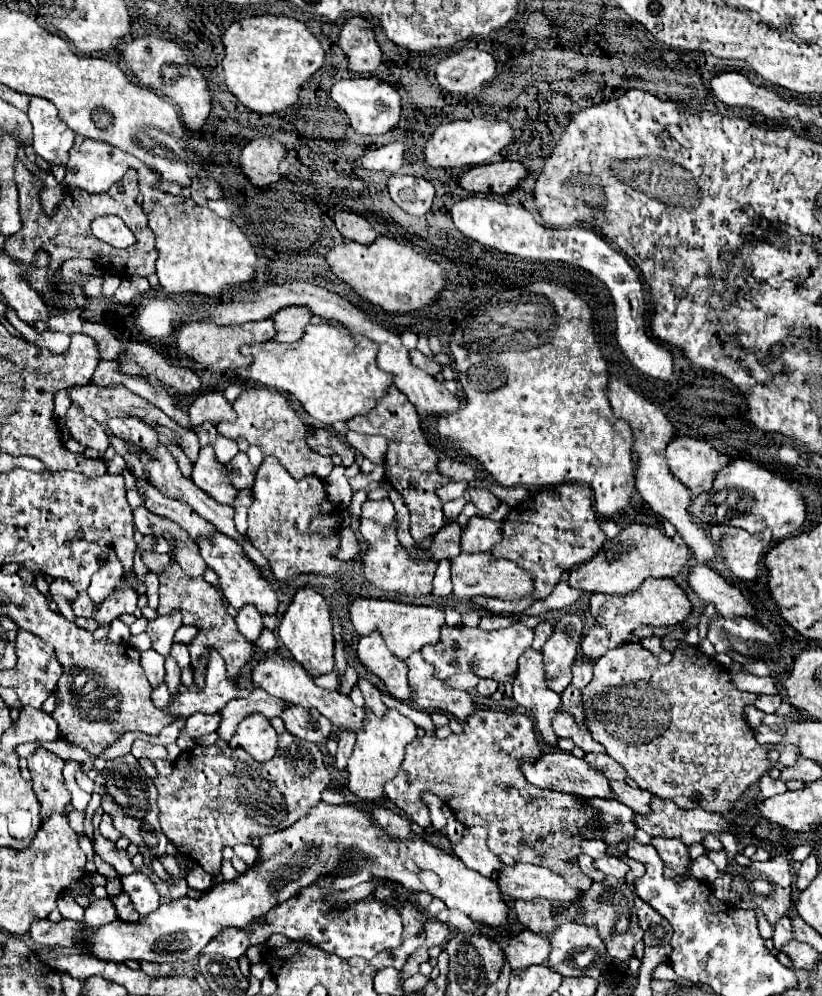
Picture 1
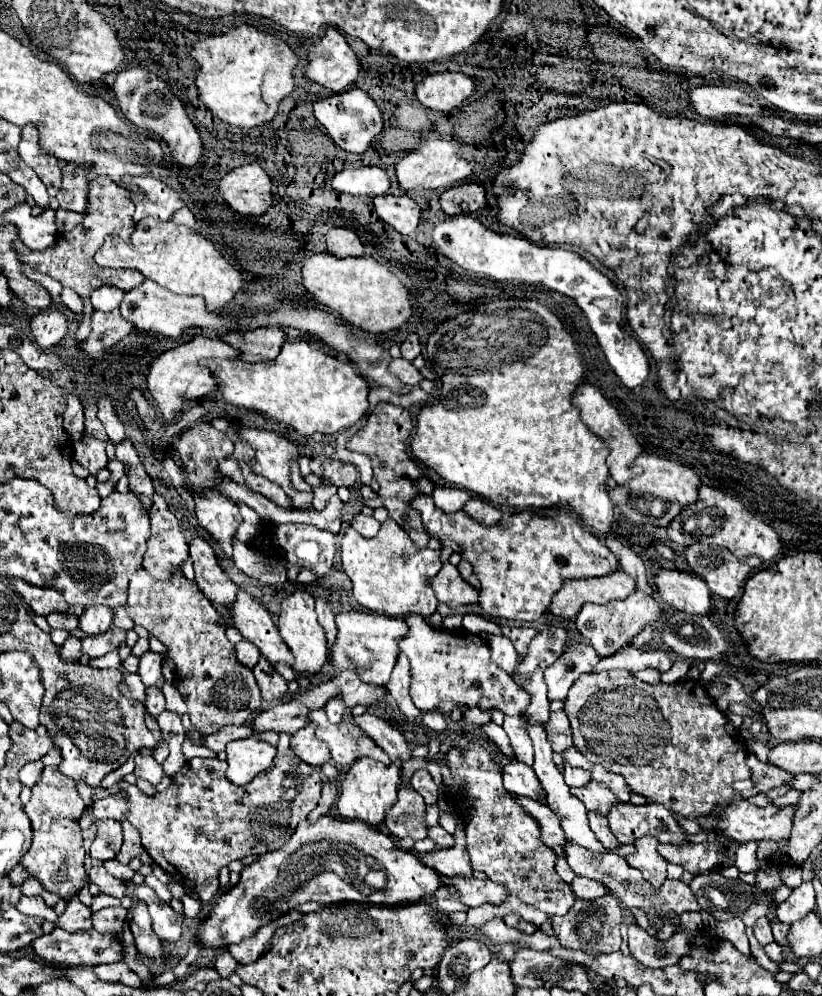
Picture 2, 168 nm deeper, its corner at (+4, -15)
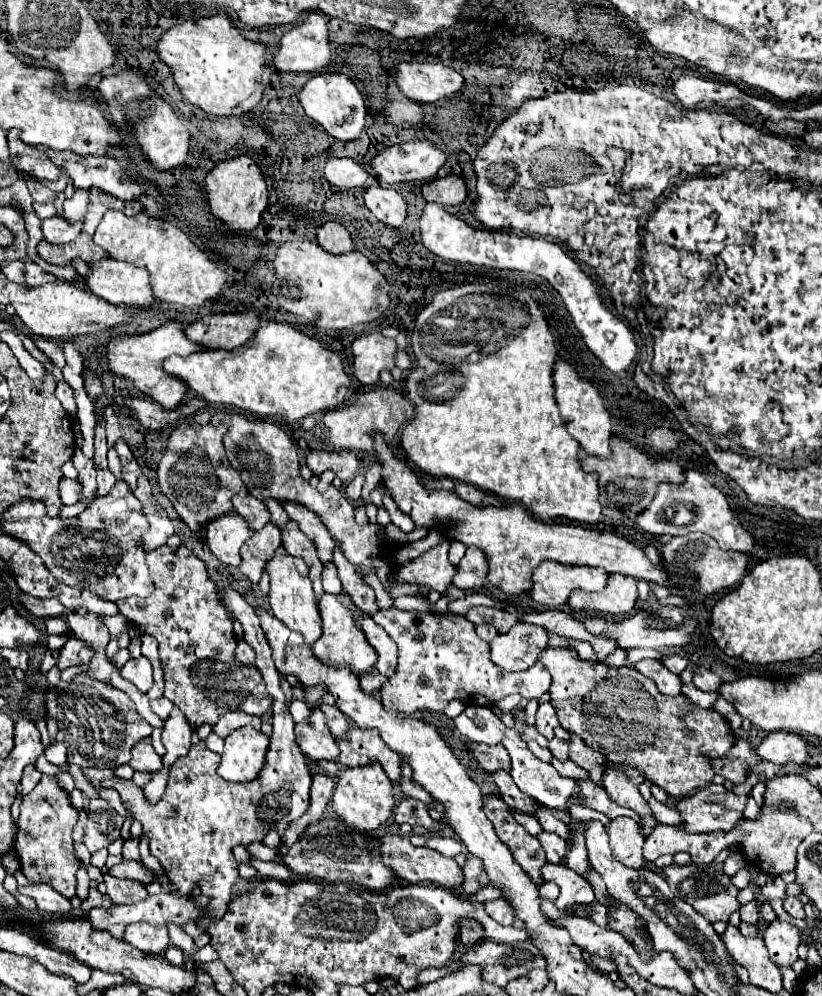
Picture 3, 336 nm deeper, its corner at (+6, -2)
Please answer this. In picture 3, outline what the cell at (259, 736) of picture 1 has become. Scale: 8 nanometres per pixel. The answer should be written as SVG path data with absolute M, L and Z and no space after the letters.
M240 727L224 739L224 753L218 775L226 781L250 781L262 765L268 749L268 735L254 727Z

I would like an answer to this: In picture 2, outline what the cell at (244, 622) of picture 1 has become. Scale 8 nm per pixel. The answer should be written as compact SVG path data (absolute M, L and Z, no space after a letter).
M242 640L236 644L236 658L242 666L254 668L260 658L260 650L254 644L248 644L248 640Z

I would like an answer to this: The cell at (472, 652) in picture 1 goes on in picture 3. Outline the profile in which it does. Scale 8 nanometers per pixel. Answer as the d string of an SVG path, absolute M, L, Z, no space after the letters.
M390 607L374 613L372 619L398 645L398 671L380 689L386 711L404 715L418 709L442 711L452 699L460 699L466 705L494 705L512 693L518 693L524 699L540 699L550 689L552 679L542 663L532 665L522 673L502 671L490 659L489 643L478 639L474 625L462 615L420 613Z

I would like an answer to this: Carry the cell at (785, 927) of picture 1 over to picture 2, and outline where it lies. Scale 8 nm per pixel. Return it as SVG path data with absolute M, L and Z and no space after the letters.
M764 916L764 918L758 918L758 922L756 922L756 926L754 926L754 936L756 936L756 940L762 944L762 946L766 946L768 942L772 942L774 938L772 938L772 932L770 932L770 920Z

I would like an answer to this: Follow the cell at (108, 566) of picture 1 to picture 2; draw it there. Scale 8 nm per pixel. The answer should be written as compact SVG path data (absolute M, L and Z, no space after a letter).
M90 606L80 616L78 628L90 636L104 634L108 632L108 628L112 628L112 616L114 616L114 610L108 606Z

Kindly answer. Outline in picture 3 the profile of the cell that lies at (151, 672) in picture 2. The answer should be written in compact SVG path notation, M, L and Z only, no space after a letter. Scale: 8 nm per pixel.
M142 655L138 659L130 659L122 669L122 677L132 681L142 693L152 687L152 663Z

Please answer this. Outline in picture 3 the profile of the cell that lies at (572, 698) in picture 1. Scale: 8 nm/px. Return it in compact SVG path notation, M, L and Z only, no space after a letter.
M540 703L538 707L538 713L536 713L536 729L548 739L552 741L554 739L554 729L558 727L558 717L556 717L556 711L550 703Z

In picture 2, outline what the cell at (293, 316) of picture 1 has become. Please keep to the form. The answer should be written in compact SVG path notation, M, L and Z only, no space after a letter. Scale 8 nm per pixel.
M262 326L248 332L226 332L218 338L240 350L240 360L266 362L276 358L276 352L280 352L280 344L286 342L286 332L278 326Z

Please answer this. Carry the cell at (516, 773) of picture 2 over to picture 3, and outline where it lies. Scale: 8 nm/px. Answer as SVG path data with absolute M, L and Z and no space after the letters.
M468 743L468 749L472 751L476 763L486 771L510 771L510 755L502 745L482 745L482 743Z

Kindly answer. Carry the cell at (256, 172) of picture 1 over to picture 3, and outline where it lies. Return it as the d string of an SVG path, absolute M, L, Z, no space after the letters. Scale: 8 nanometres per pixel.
M232 157L216 165L208 175L206 175L206 191L208 191L208 203L212 213L228 223L228 227L236 233L250 233L256 229L260 223L262 211L268 205L268 187L266 187L266 177L262 175L258 163L252 157Z

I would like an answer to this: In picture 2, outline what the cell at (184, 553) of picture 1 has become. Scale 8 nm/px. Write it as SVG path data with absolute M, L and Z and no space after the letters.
M152 494L152 506L148 510L152 536L148 540L148 550L144 554L142 566L158 580L166 580L174 566L180 566L188 558L188 544L180 530L180 524L170 512L166 500Z

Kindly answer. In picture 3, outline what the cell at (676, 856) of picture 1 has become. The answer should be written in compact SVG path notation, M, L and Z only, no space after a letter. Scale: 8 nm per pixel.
M618 817L606 825L606 833L610 837L612 855L626 867L642 869L648 861L642 855L642 831L638 831L638 823L630 817Z

